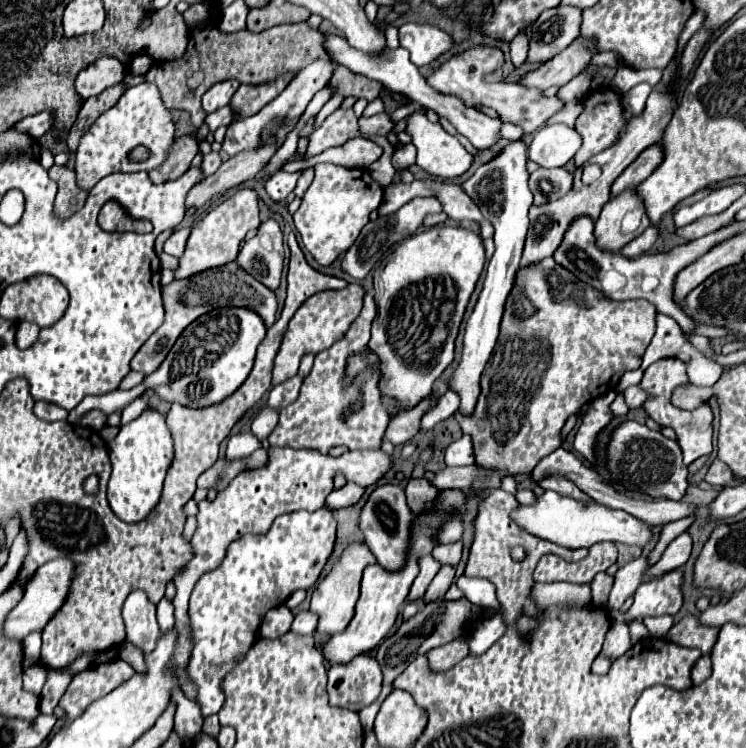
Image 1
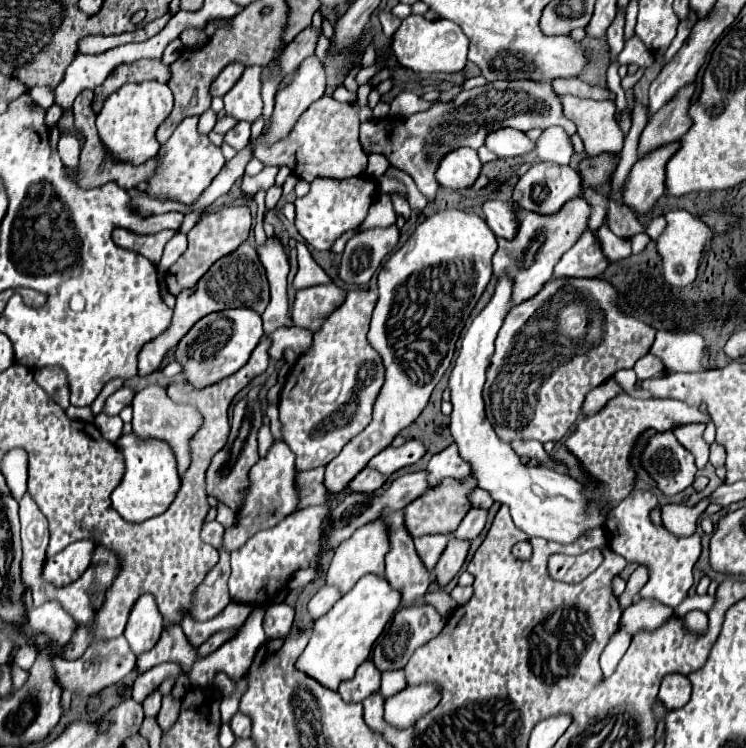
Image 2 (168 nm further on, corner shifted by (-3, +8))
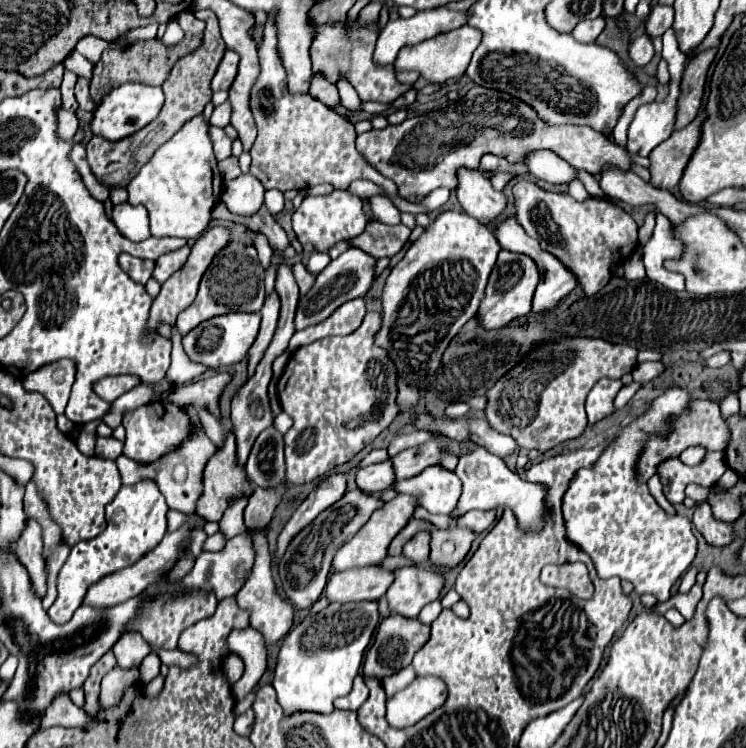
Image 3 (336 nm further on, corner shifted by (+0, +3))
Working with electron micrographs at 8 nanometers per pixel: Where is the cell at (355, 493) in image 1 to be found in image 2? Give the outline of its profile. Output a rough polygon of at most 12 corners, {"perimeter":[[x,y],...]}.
{"perimeter":[[365,467],[351,491],[373,493],[387,481],[377,469]]}

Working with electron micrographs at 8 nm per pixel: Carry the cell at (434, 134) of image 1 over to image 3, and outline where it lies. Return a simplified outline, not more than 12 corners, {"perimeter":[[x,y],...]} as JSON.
{"perimeter":[[458,168],[464,212],[494,228],[504,194],[478,170]]}

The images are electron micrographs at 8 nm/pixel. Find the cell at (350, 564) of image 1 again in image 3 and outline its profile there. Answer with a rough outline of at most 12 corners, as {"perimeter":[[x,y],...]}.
{"perimeter":[[396,496],[334,556],[334,570],[380,566],[416,498]]}

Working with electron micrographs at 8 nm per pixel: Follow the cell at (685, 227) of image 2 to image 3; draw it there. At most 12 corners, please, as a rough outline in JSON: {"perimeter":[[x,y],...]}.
{"perimeter":[[656,214],[652,238],[642,246],[646,276],[672,292],[684,276],[664,268],[680,260],[686,244],[672,222]]}

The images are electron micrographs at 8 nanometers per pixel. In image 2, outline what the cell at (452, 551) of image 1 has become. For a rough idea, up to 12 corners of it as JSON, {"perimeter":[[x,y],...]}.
{"perimeter":[[471,509],[453,533],[473,541],[487,523],[487,511]]}

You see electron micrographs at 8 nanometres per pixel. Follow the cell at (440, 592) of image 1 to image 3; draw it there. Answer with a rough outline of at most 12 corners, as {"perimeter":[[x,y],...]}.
{"perimeter":[[434,530],[430,562],[452,570],[468,554],[474,534]]}

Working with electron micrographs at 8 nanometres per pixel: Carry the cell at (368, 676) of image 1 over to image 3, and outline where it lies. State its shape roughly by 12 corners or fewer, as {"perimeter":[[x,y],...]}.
{"perimeter":[[364,676],[354,678],[350,694],[336,698],[334,706],[358,710],[368,698]]}

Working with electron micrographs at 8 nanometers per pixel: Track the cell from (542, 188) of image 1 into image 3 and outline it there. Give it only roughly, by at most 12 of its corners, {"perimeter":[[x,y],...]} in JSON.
{"perimeter":[[516,182],[526,234],[588,296],[638,246],[612,202]]}

